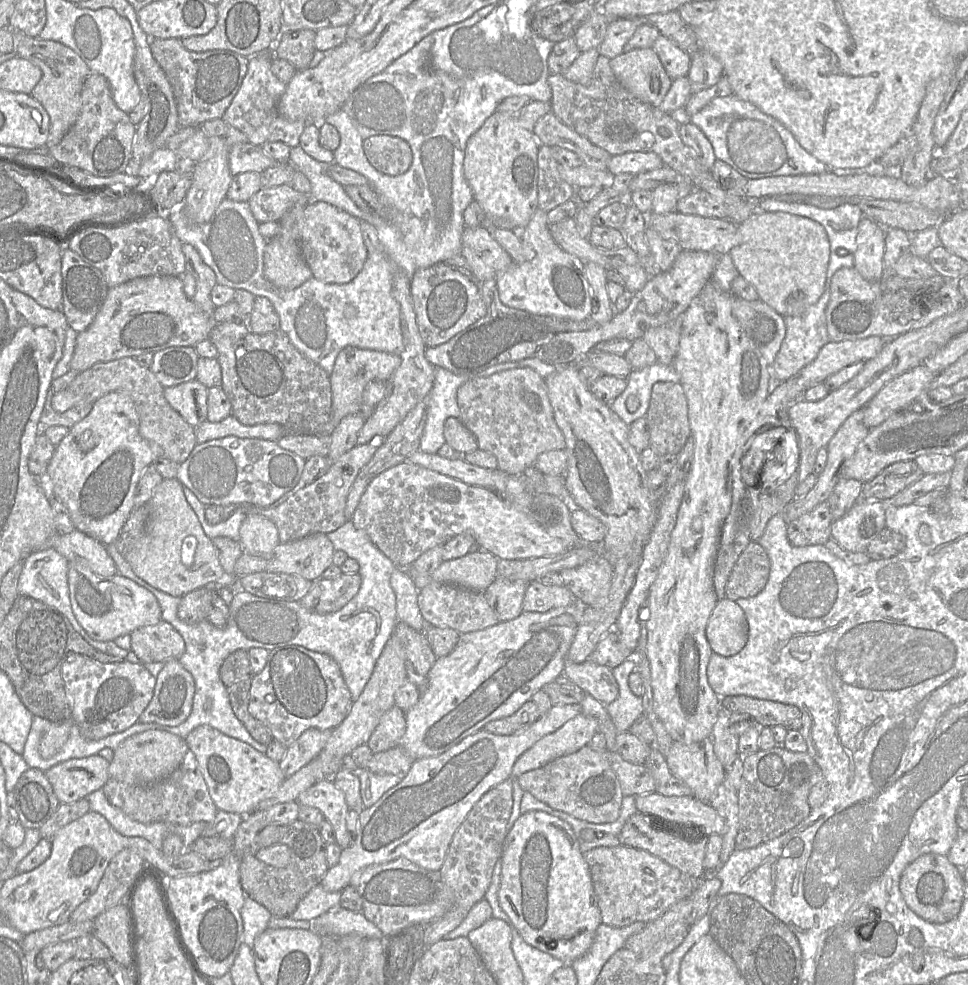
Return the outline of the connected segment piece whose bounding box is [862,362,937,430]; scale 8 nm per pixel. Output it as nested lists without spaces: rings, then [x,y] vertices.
[[[927,362],[906,371],[885,384],[863,409],[863,423],[870,430],[900,411],[935,379]]]

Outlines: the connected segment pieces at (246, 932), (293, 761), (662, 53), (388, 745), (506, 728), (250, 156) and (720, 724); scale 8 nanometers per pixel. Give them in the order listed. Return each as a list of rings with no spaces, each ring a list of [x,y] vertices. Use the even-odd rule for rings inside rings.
[[[244,892],[244,905],[241,909],[243,921],[243,943],[253,949],[255,938],[268,928],[268,922],[273,916],[263,905],[249,897]]]
[[[309,728],[296,739],[278,762],[286,777],[294,774],[317,757],[331,735],[331,730]]]
[[[661,34],[653,43],[652,48],[658,54],[672,80],[688,75],[691,64],[691,55],[688,52]]]
[[[394,705],[380,718],[366,745],[372,753],[394,748],[399,745],[405,729],[405,712]]]
[[[529,700],[511,716],[490,721],[483,729],[495,735],[513,735],[527,729],[539,717],[537,705]]]
[[[250,142],[235,144],[229,151],[229,169],[233,177],[247,171],[262,173],[280,163],[268,156],[261,146]]]
[[[720,708],[713,725],[710,739],[713,750],[725,770],[729,769],[738,757],[738,737],[730,731],[729,712]]]

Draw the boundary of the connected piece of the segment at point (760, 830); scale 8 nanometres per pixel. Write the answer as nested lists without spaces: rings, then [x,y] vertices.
[[[773,747],[746,756],[737,791],[738,832],[735,850],[754,848],[800,824],[810,813],[808,794],[819,780],[819,767],[807,752]]]

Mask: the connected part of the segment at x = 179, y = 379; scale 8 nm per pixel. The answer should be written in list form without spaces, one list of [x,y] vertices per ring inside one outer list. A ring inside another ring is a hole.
[[[169,347],[153,354],[150,370],[164,388],[176,386],[196,379],[199,357],[195,347]]]

